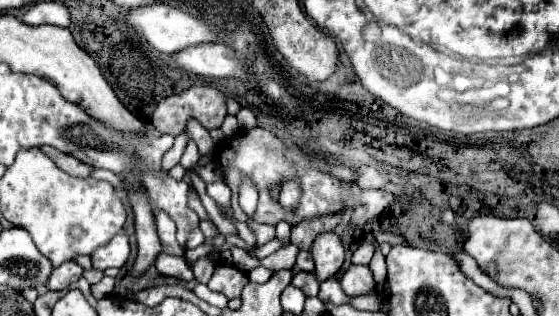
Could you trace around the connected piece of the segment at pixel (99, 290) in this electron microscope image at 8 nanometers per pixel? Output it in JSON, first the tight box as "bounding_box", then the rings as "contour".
{"bounding_box":[91,276,115,298],"contour":[[[103,276],[103,280],[101,280],[101,282],[97,282],[97,284],[93,284],[93,286],[91,286],[91,292],[93,292],[93,296],[95,296],[95,298],[105,298],[105,296],[109,296],[109,294],[111,294],[113,286],[115,286],[115,278]]]}

